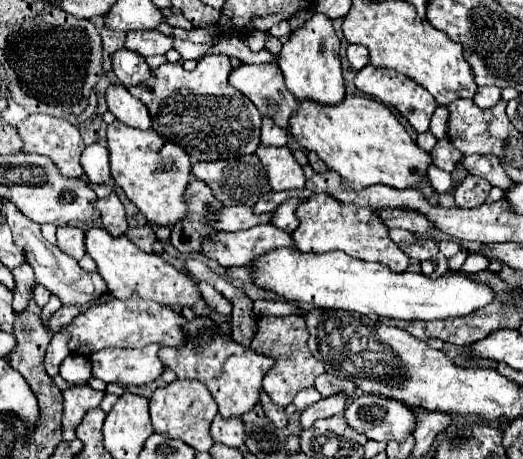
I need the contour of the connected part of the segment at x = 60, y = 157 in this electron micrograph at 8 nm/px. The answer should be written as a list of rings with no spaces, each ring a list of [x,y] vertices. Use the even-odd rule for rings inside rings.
[[[29,115],[25,121],[21,121],[17,125],[17,131],[19,131],[21,139],[25,141],[27,153],[39,153],[39,155],[49,157],[59,167],[59,171],[63,175],[69,175],[69,177],[83,177],[85,175],[85,171],[81,169],[81,163],[79,163],[85,143],[79,135],[79,129],[75,125],[71,125],[67,119],[51,117],[51,115]]]

